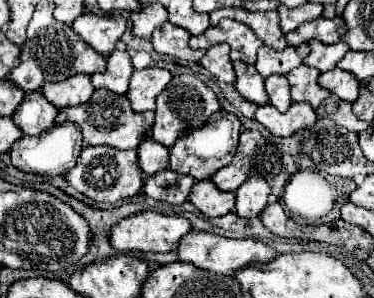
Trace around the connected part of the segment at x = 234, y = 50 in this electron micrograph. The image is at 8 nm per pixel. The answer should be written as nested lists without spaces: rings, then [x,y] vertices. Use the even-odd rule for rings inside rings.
[[[223,18],[217,26],[211,26],[199,36],[191,36],[189,46],[207,50],[209,46],[219,42],[231,46],[231,60],[241,60],[247,64],[255,64],[257,50],[263,46],[263,42],[259,42],[259,38],[251,32],[249,26],[229,18]]]

